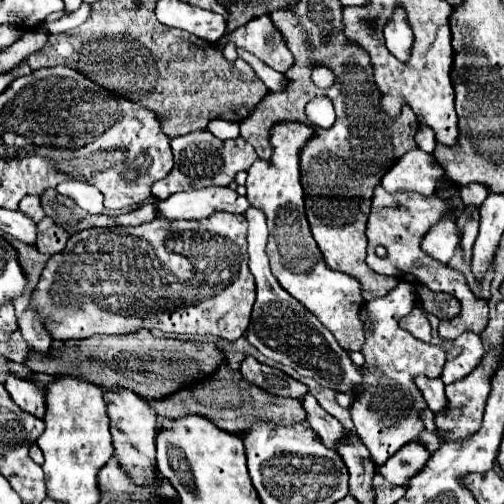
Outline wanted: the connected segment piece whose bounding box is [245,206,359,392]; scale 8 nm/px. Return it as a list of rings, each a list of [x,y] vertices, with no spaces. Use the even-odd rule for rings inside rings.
[[[249,208],[245,212],[245,218],[249,222],[249,270],[255,276],[257,282],[257,300],[251,314],[251,324],[247,328],[247,340],[267,358],[287,364],[295,368],[301,376],[309,376],[317,380],[319,384],[333,388],[337,392],[351,392],[355,384],[359,384],[359,370],[351,362],[349,354],[337,344],[335,336],[319,324],[319,318],[311,316],[307,308],[299,300],[295,300],[283,286],[275,280],[269,268],[269,260],[265,254],[267,246],[267,220],[265,214],[259,208]]]

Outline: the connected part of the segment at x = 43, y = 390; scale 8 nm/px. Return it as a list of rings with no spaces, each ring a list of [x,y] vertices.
[[[11,374],[5,382],[7,392],[11,394],[11,398],[25,410],[31,412],[33,416],[43,418],[45,414],[45,394],[47,394],[47,386],[53,382],[53,378],[49,374],[35,374],[33,378],[19,378],[15,374]]]

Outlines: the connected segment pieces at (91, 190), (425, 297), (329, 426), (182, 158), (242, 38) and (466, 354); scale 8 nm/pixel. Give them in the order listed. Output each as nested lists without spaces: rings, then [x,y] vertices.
[[[69,180],[69,182],[59,184],[57,192],[71,196],[89,214],[103,214],[105,212],[103,194],[95,186],[91,186],[91,184],[83,184],[79,180]]]
[[[417,284],[417,296],[423,310],[427,310],[429,314],[435,314],[441,320],[455,318],[461,310],[461,304],[455,296],[449,296],[445,292],[433,292],[423,284]]]
[[[307,392],[301,402],[303,402],[303,408],[307,412],[309,426],[319,434],[319,438],[323,440],[325,446],[335,448],[335,440],[341,438],[345,432],[343,424],[337,418],[333,418],[329,412],[325,412],[311,392]]]
[[[207,130],[173,138],[171,148],[175,156],[175,168],[171,170],[167,178],[153,184],[153,196],[159,200],[167,200],[175,192],[197,190],[197,188],[207,188],[207,186],[229,186],[235,180],[237,172],[247,170],[257,160],[257,152],[243,138],[223,142]]]
[[[269,14],[253,18],[245,26],[229,32],[223,42],[251,52],[277,72],[287,72],[287,68],[293,64],[293,56],[287,52],[279,32],[275,32]]]
[[[463,332],[459,340],[455,340],[455,344],[459,346],[459,354],[453,356],[449,362],[445,362],[441,376],[443,384],[453,384],[457,380],[463,380],[485,356],[483,340],[475,332]]]

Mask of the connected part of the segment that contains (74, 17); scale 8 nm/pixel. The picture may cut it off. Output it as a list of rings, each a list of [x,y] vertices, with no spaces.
[[[82,3],[79,9],[70,13],[69,15],[62,16],[59,20],[48,23],[45,25],[45,29],[50,34],[58,34],[61,32],[67,32],[74,29],[88,18],[92,9],[92,5],[89,3]]]

